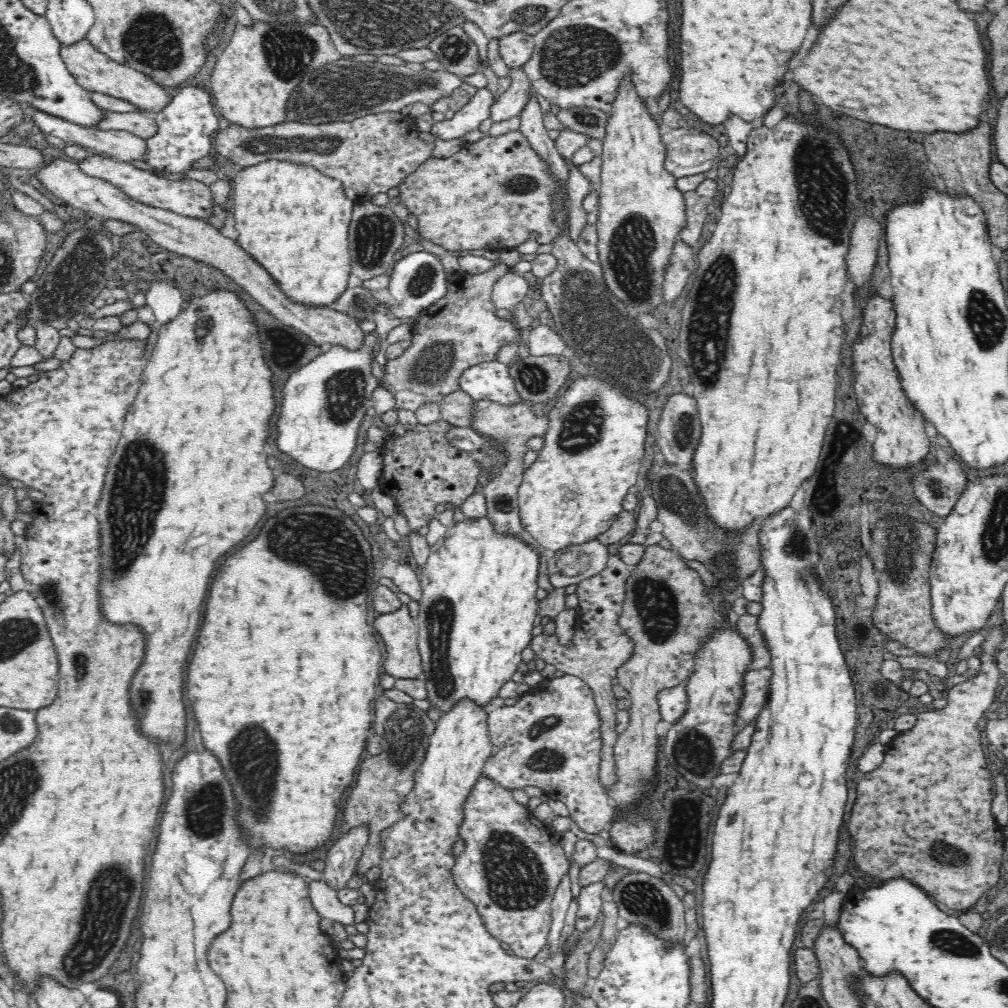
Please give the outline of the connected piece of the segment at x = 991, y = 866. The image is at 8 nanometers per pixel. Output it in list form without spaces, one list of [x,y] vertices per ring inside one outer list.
[[[1002,628],[993,631],[987,642],[983,644],[984,653],[979,658],[981,660],[981,667],[978,669],[978,674],[975,677],[967,679],[959,679],[954,681],[953,686],[949,689],[947,696],[947,704],[942,709],[935,709],[928,712],[921,712],[916,714],[916,724],[911,730],[900,732],[896,737],[886,745],[886,757],[884,762],[872,772],[863,774],[863,777],[858,781],[856,788],[856,801],[852,806],[850,812],[850,819],[847,822],[848,828],[850,828],[850,834],[854,838],[854,860],[858,864],[858,868],[866,874],[873,876],[875,879],[886,880],[886,878],[896,878],[896,876],[904,876],[904,878],[910,878],[912,882],[918,882],[918,886],[922,886],[929,896],[934,898],[936,902],[942,902],[944,906],[947,906],[952,910],[969,910],[972,908],[978,899],[990,888],[1000,880],[1000,865],[1002,864],[1002,856],[1004,856],[1004,844],[1006,837],[1003,833],[1003,827],[998,825],[992,817],[990,811],[991,805],[994,804],[995,798],[994,782],[992,781],[992,775],[989,768],[986,767],[986,760],[984,747],[981,742],[981,732],[977,728],[977,722],[980,717],[986,714],[986,708],[994,702],[996,694],[996,686],[998,686],[998,680],[1000,680],[1001,671],[997,667],[996,661],[994,661],[994,652],[998,650],[996,646],[999,643],[1003,643],[1005,638],[1001,634]]]

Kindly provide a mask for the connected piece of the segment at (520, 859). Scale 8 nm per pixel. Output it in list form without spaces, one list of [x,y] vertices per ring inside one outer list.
[[[480,774],[476,783],[462,807],[462,822],[458,826],[456,840],[463,840],[464,849],[455,858],[451,869],[452,879],[476,907],[486,930],[508,945],[514,956],[532,959],[546,945],[551,926],[551,902],[558,885],[567,881],[571,862],[562,848],[562,835],[550,823],[537,819],[529,807],[514,800],[510,790],[499,786],[485,774]]]

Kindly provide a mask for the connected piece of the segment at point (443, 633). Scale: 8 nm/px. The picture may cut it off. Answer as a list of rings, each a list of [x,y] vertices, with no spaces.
[[[488,515],[482,516],[482,518],[466,518],[463,521],[455,521],[454,525],[447,528],[444,538],[431,546],[428,560],[419,573],[423,591],[421,599],[418,601],[419,610],[415,621],[419,626],[418,648],[423,665],[422,677],[427,686],[426,699],[431,703],[431,706],[436,706],[440,712],[444,713],[446,710],[450,710],[450,706],[454,706],[454,702],[458,702],[462,698],[471,698],[476,704],[490,708],[488,700],[498,696],[497,692],[502,688],[502,684],[508,682],[510,676],[516,672],[516,666],[521,661],[520,652],[531,644],[532,628],[534,628],[532,624],[534,624],[534,618],[537,615],[539,600],[536,597],[536,590],[539,588],[537,578],[541,558],[535,548],[535,543],[526,542],[525,538],[520,538],[514,533],[498,533],[494,522]]]

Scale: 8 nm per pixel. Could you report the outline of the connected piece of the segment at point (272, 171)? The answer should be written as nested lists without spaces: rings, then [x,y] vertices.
[[[274,159],[243,167],[232,181],[235,239],[240,247],[272,275],[292,300],[314,307],[327,306],[337,300],[347,289],[351,275],[349,224],[355,205],[346,196],[342,181],[322,174],[309,164]]]

